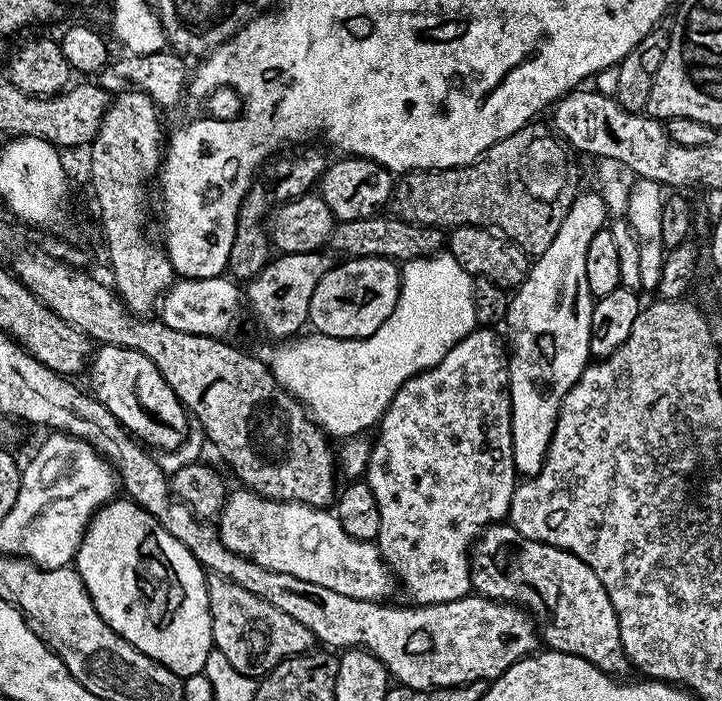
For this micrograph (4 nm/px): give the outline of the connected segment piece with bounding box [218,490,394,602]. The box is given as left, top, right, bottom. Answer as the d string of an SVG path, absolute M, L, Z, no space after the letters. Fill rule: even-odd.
M239 491L227 493L218 517L220 541L234 550L234 554L258 562L258 566L266 566L266 570L278 570L278 574L294 574L294 578L326 586L338 594L346 594L346 598L380 602L391 597L388 595L392 592L394 577L392 569L380 557L379 547L366 540L350 538L350 534L342 530L336 515L327 507L314 508L311 504L298 504L295 500L271 500L257 492Z

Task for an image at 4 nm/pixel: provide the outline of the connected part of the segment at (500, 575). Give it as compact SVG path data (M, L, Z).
M501 522L476 537L470 563L473 589L487 600L503 600L527 609L539 621L539 635L551 651L582 658L613 678L629 671L614 602L610 602L606 586L598 582L598 574L582 558L526 538L511 522Z

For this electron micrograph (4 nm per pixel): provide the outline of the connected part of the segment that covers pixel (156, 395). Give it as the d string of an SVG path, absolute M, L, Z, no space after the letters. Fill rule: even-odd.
M99 345L91 357L87 376L92 383L91 395L100 400L102 406L118 418L120 425L149 449L178 448L189 437L190 416L184 403L174 394L174 390L170 390L166 378L162 378L158 366L154 366L146 354L126 346Z

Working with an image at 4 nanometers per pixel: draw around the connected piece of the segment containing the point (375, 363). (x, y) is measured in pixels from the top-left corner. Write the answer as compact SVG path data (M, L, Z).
M437 254L409 260L403 265L400 274L400 293L394 310L386 322L374 330L374 334L361 340L339 340L319 334L301 335L288 342L293 344L277 350L276 357L270 360L272 375L304 405L312 419L329 437L347 438L367 433L368 427L371 429L379 423L388 403L409 378L433 368L459 340L469 336L473 328L477 327L472 287L473 277L462 270L462 266L458 266L453 256Z

